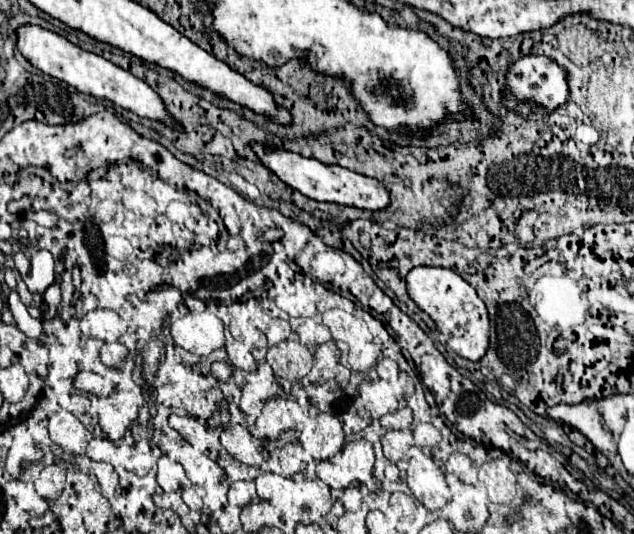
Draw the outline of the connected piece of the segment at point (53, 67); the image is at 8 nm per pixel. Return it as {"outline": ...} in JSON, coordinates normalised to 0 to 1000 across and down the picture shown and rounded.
{"outline":[[[43,43],[43,47],[33,47],[27,54],[27,88],[52,125],[58,125],[62,133],[68,133],[80,144],[90,144],[90,148],[109,155],[121,170],[147,178],[147,182],[166,182],[166,185],[191,197],[194,204],[203,204],[203,208],[216,212],[219,219],[260,227],[263,234],[279,238],[270,227],[267,212],[260,208],[257,189],[248,182],[248,174],[229,152],[210,144],[203,133],[178,122],[175,114],[169,114],[169,110],[162,110],[150,99],[131,96],[128,88],[106,77],[103,69],[96,69],[96,66],[77,58],[77,54],[68,54],[65,47]]]}

